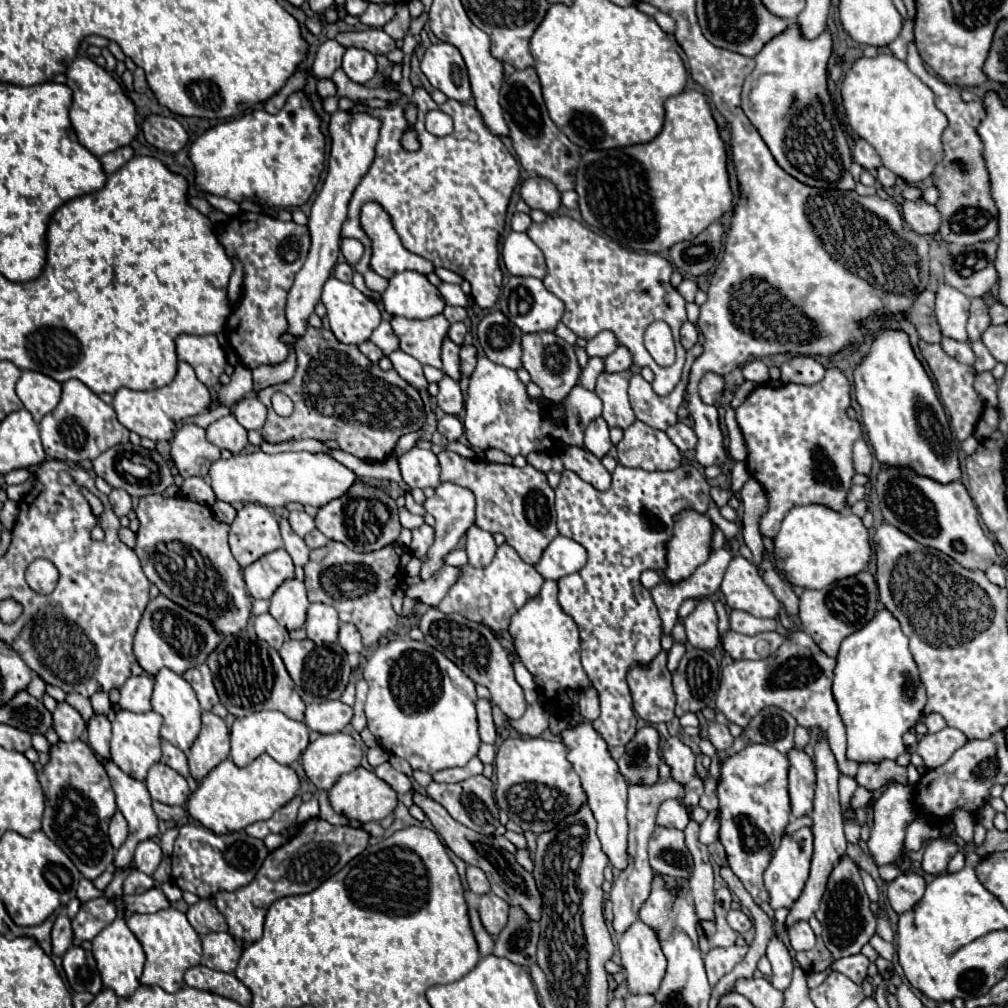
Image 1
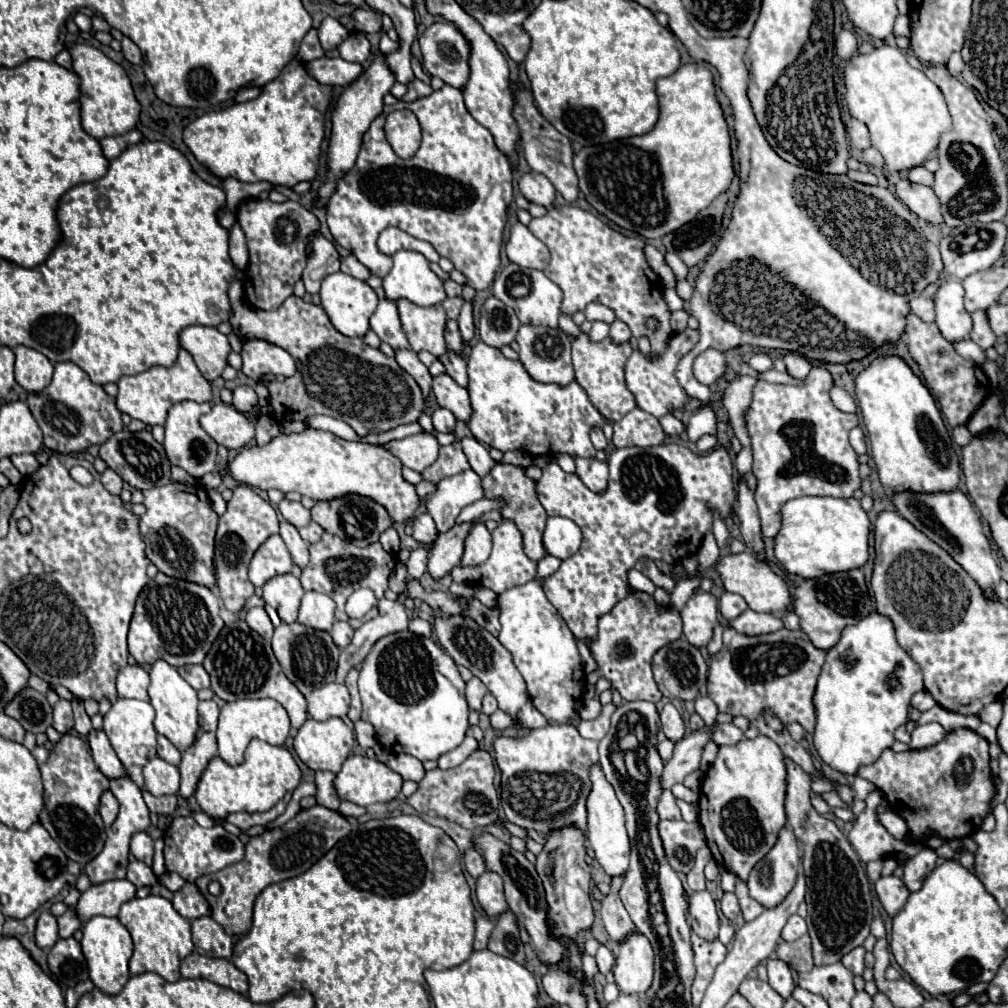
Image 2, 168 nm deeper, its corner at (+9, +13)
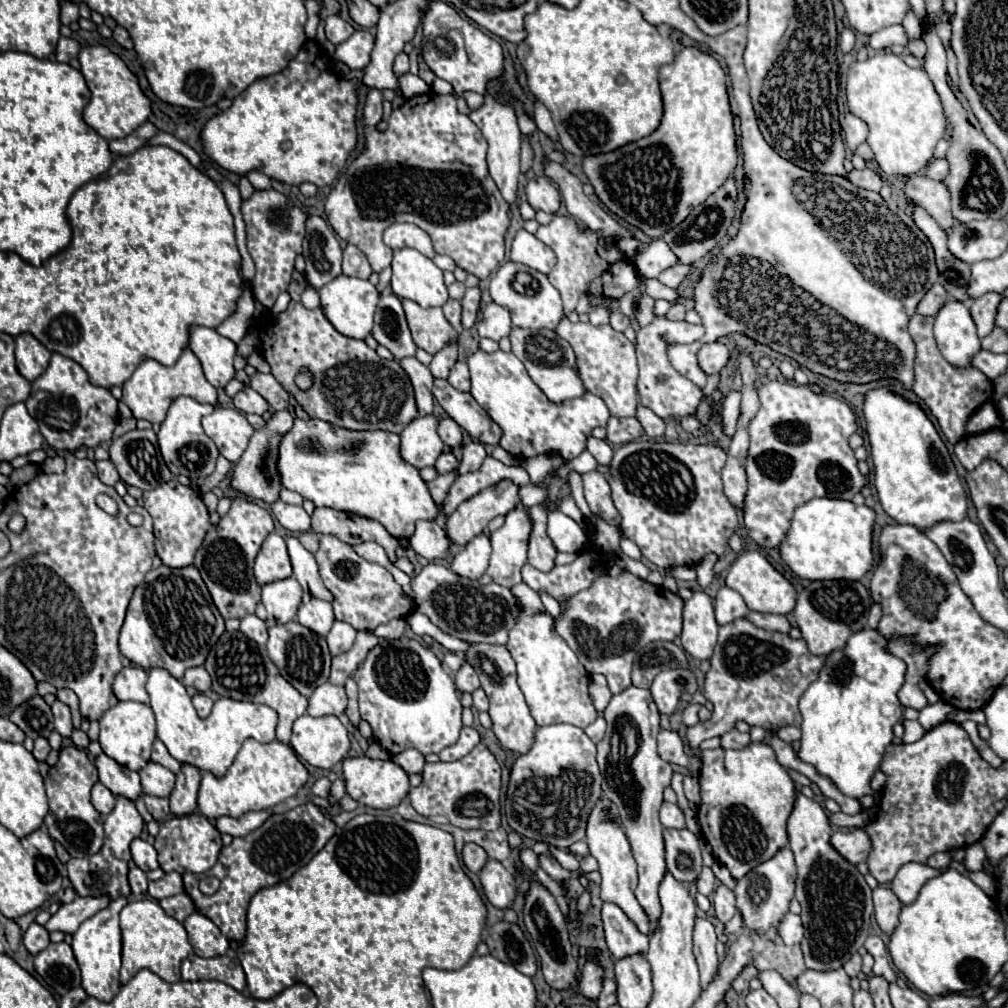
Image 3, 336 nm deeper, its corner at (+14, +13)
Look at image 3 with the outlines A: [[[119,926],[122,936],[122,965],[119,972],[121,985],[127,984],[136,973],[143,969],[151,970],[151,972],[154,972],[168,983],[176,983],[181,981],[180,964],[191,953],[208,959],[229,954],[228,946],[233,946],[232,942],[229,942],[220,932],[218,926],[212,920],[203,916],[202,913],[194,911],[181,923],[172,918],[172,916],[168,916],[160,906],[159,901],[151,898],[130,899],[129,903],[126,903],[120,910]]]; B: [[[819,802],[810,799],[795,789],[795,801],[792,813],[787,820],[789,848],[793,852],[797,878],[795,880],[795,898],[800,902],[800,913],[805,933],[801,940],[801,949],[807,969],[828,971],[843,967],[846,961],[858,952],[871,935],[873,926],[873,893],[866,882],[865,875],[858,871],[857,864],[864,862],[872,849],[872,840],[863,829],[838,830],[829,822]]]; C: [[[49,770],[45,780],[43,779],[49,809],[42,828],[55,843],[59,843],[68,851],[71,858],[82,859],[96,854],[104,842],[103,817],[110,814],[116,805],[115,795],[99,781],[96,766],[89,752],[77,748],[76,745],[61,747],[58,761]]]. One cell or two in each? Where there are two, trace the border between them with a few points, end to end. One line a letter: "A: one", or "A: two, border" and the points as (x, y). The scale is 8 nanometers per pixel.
A: two, border (183, 923), (183, 928), (187, 933), (187, 939), (193, 952)
B: two, border (834, 829), (829, 838), (829, 843), (841, 855), (856, 865)
C: two, border (98, 780), (90, 790), (90, 800), (91, 804), (103, 816)

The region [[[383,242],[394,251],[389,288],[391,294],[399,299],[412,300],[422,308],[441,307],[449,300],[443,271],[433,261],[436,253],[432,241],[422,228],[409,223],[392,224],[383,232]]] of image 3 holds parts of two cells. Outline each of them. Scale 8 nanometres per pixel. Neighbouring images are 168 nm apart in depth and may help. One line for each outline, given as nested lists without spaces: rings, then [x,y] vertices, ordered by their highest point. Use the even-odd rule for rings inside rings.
[[[392,224],[383,232],[383,242],[392,248],[392,251],[410,247],[415,248],[427,258],[434,259],[436,256],[428,234],[415,224]]]
[[[415,248],[395,250],[392,258],[392,280],[389,292],[399,299],[416,302],[422,308],[441,307],[449,294],[443,271]]]

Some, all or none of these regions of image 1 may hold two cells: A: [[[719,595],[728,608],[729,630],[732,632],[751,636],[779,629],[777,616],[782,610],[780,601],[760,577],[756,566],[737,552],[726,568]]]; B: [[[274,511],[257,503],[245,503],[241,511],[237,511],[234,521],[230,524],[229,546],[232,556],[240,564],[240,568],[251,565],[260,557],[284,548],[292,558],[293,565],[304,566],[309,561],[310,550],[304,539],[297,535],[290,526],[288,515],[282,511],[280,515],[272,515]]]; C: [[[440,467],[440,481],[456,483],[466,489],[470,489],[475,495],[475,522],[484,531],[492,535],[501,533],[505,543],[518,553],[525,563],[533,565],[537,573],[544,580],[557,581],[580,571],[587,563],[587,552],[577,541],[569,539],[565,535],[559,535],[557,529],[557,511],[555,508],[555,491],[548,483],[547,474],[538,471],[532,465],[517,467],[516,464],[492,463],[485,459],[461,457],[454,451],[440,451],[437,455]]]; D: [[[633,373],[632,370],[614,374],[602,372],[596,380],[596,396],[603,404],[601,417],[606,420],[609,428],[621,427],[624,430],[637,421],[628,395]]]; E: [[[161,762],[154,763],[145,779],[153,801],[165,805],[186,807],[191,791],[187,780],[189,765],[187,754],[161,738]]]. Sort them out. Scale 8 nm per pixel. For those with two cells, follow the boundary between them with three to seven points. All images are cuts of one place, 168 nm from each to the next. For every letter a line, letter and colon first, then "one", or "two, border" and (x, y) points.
A: two, border (728, 611), (731, 609), (743, 610), (754, 616), (776, 619)
B: two, border (278, 515), (276, 520), (283, 547)
C: two, border (558, 533), (543, 549), (539, 559), (533, 566)
D: one
E: two, border (161, 762), (165, 762), (185, 777)

